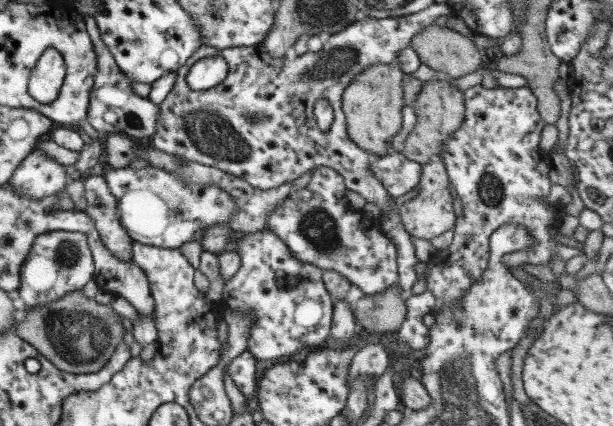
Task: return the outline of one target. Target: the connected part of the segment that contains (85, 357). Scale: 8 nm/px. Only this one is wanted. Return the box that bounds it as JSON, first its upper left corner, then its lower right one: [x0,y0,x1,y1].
[16,292,126,374]

